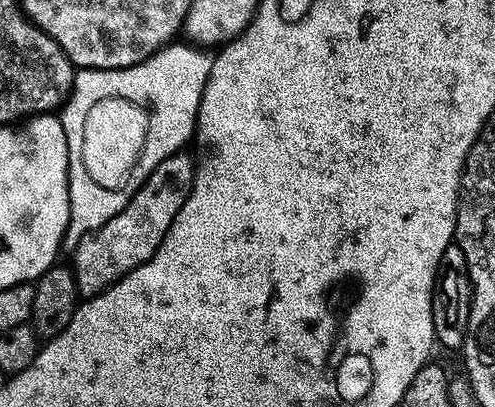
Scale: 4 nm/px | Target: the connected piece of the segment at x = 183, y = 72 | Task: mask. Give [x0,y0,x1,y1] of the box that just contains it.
[73,45,211,187]

